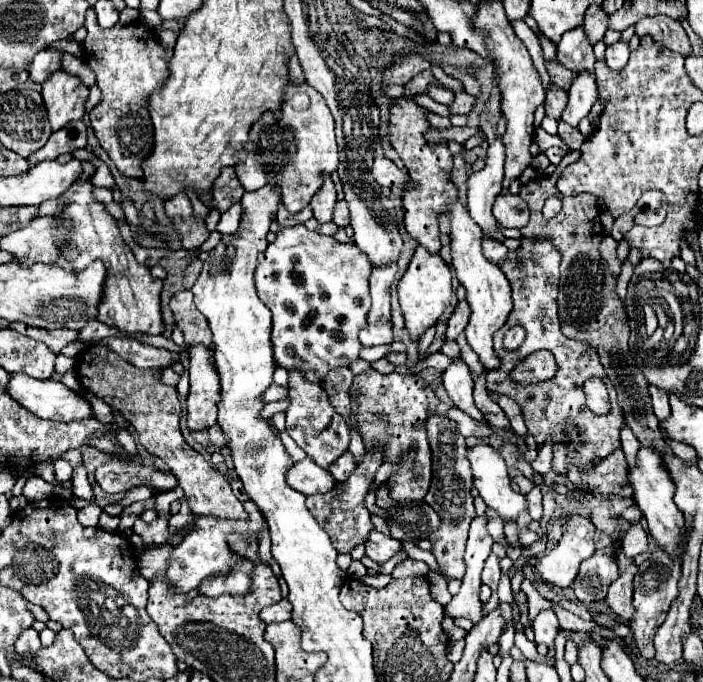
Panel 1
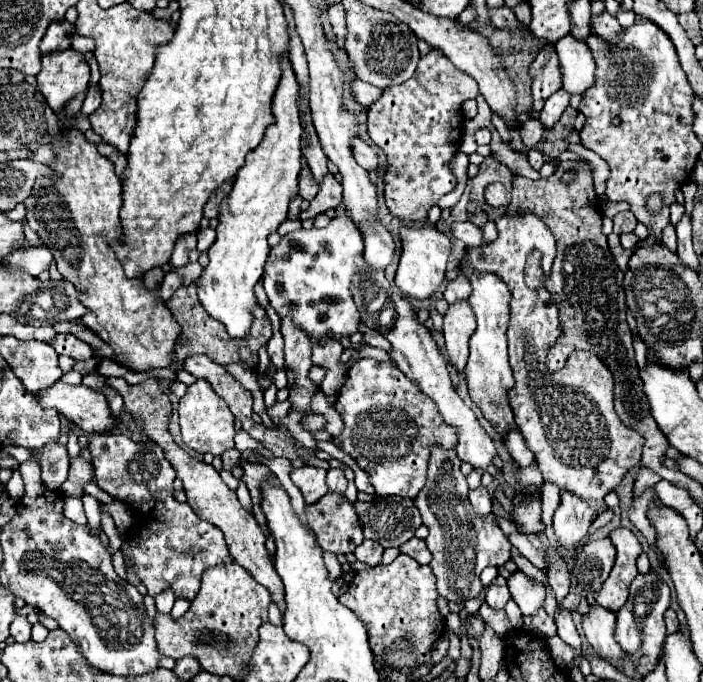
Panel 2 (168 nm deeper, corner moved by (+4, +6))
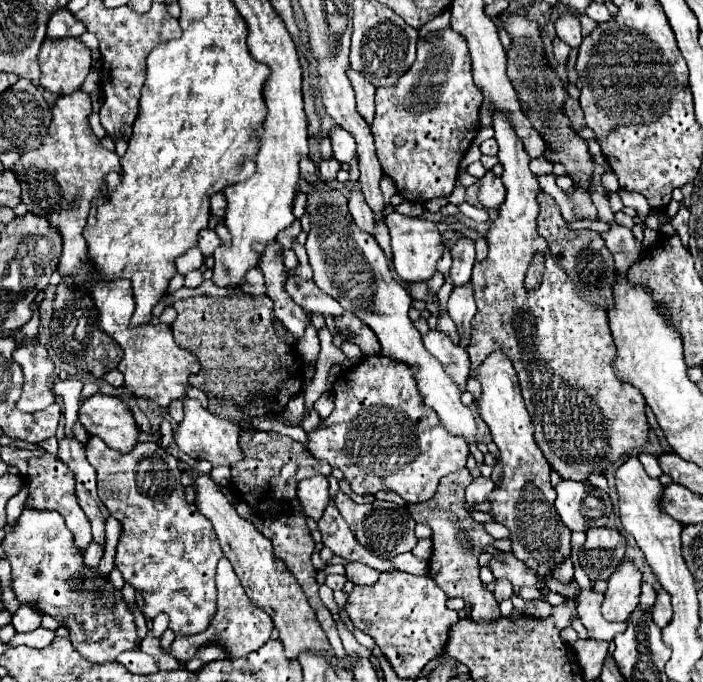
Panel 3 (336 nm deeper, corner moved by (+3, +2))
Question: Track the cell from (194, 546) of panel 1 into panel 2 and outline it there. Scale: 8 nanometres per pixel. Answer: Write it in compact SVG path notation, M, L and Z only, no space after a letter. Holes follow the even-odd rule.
M165 589L163 593L159 593L159 595L155 597L155 603L157 603L157 611L159 611L159 613L169 613L171 607L173 607L173 603L175 603L173 591L171 591L171 589Z

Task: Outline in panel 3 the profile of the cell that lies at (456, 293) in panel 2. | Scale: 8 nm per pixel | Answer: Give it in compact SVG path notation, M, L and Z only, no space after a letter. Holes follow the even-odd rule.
M460 237L456 245L450 249L450 253L452 253L450 277L454 287L458 287L470 281L472 265L474 265L474 241L470 237Z

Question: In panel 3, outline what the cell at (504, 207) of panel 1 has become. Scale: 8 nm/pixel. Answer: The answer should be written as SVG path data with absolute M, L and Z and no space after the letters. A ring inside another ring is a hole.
M486 171L486 175L480 179L478 199L486 209L498 209L504 203L504 185L492 171Z

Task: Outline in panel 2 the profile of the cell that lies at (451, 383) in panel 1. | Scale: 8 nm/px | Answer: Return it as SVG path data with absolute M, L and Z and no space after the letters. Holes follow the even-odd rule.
M463 301L461 305L449 305L445 315L443 335L445 335L445 349L449 353L449 363L457 369L457 375L465 381L465 363L469 355L469 333L473 333L473 313L469 313L469 303Z

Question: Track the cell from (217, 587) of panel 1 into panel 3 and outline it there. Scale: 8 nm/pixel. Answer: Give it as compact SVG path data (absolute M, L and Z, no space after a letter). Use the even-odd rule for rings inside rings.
M92 437L88 441L86 457L98 473L98 497L102 499L110 515L116 517L122 525L116 549L116 567L120 569L124 581L142 595L146 621L152 621L158 613L166 613L170 619L168 627L176 635L202 633L216 615L214 575L216 563L222 557L222 549L212 523L196 509L194 503L188 503L184 497L178 459L166 453L158 443L138 443L130 453L118 453L110 449L100 437Z

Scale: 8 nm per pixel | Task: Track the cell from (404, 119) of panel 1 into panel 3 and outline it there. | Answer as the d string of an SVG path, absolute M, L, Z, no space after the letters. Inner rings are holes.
M438 29L438 31L430 31L426 37L418 39L418 55L416 61L412 63L412 67L408 69L408 73L404 73L396 85L392 87L378 87L376 89L376 119L372 123L372 133L374 133L374 141L376 141L376 155L378 161L382 165L382 171L392 177L392 181L396 183L396 187L400 187L400 195L408 201L428 201L434 197L448 197L456 185L456 177L458 177L458 165L460 159L464 157L464 151L470 147L470 143L474 141L478 129L480 129L480 105L482 105L482 93L478 91L478 87L472 81L472 61L470 61L470 53L468 53L468 45L464 41L462 35L458 35L454 29ZM396 137L404 137L406 143L402 147L394 147L394 139Z

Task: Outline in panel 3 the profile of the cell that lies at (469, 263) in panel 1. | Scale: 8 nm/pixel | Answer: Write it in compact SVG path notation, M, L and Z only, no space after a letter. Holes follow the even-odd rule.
M494 351L478 367L476 379L482 385L482 399L478 401L478 409L500 451L498 463L502 465L500 481L486 499L490 501L488 513L496 523L502 523L510 529L514 557L520 559L526 569L538 577L550 577L562 561L570 559L572 539L570 529L560 521L556 513L556 493L550 485L550 465L534 441L532 419L520 395L516 371L502 351Z

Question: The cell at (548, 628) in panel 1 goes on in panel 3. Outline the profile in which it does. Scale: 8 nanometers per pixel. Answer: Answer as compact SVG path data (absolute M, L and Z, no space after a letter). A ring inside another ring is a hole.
M504 553L502 559L498 557L492 557L490 563L488 563L488 569L492 571L492 575L496 579L504 577L508 581L512 581L514 585L514 591L518 593L520 589L524 587L532 587L532 589L538 589L536 583L538 583L538 577L534 573L528 573L526 567L522 565L522 561L518 561L512 553Z

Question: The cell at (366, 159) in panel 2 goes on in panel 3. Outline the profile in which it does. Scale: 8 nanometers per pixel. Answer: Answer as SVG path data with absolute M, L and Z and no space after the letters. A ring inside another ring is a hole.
M332 127L330 129L330 141L332 141L334 157L340 163L348 163L354 157L356 141L354 141L354 137L348 131L344 131L342 127Z

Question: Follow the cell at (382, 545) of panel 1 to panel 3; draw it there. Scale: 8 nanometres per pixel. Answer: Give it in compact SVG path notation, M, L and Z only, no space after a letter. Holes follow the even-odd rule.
M348 563L346 565L346 577L348 581L352 581L354 585L374 585L376 579L378 579L378 571L376 569L370 569L368 565L362 565L362 563Z

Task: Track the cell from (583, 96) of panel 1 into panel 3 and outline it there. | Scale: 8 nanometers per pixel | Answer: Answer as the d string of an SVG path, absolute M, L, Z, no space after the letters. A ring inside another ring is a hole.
M564 13L556 21L556 35L566 41L570 47L580 47L582 35L580 35L580 21L574 13Z

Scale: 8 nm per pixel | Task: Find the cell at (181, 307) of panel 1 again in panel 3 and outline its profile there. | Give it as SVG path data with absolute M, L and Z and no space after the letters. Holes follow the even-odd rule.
M232 295L232 297L190 297L174 303L178 311L172 333L182 349L194 353L202 365L200 373L190 377L190 385L202 389L208 397L230 401L248 415L280 417L286 403L304 389L304 359L294 351L296 337L286 331L284 339L276 335L276 317L268 295Z

